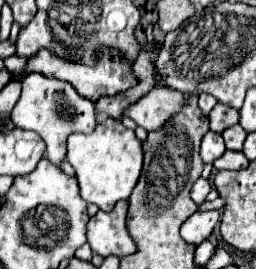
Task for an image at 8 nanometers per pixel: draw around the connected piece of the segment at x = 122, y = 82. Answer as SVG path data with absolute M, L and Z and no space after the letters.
M41 50L33 58L29 58L27 72L41 72L45 76L53 76L53 78L61 78L65 82L71 82L81 96L85 96L93 102L99 96L115 96L115 94L131 88L137 82L137 78L131 72L131 64L125 64L115 50L101 50L101 58L93 68L83 66L83 64L71 64L71 62L61 60L61 58L53 58L53 54L49 50Z

